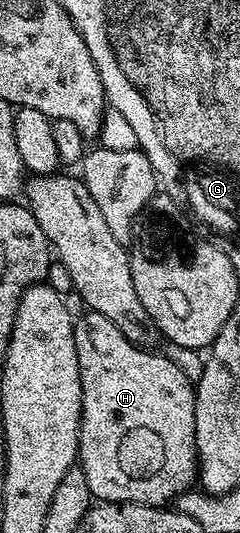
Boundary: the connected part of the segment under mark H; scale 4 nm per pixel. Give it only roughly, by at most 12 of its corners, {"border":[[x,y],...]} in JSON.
{"border":[[75,322],[79,468],[97,502],[198,477],[193,382]]}

